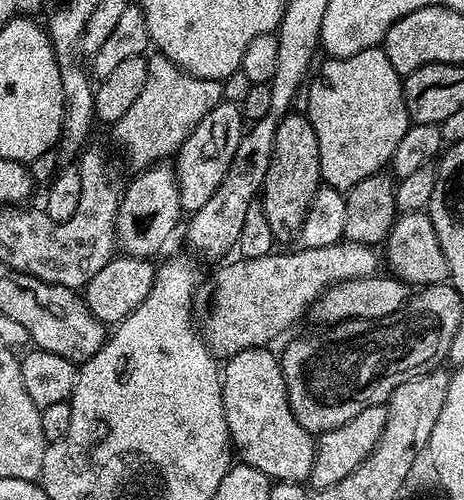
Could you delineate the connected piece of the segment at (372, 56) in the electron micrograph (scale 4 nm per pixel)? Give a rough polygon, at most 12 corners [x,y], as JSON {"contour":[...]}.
{"contour":[[384,48],[325,59],[307,116],[321,180],[382,172],[409,129]]}

